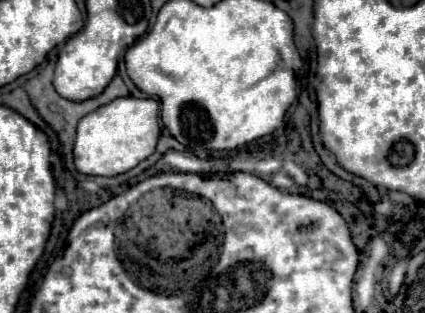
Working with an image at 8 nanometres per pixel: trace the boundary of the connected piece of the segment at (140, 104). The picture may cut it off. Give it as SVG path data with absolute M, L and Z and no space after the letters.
M120 97L80 119L74 145L74 165L84 175L114 177L134 169L140 161L150 157L156 149L158 137L158 103L150 97Z

